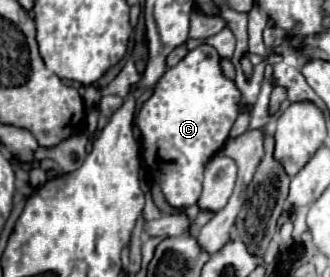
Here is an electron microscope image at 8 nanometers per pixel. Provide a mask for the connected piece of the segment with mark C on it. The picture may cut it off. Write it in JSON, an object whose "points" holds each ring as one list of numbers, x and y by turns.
{"points":[[200,45,190,51,176,67,170,67,164,77,158,81,152,97,142,105,138,113,138,129,142,133,142,161,150,171,150,179,158,181,166,201,172,207,190,207,198,201,202,193,202,173,206,163,224,147,230,127,238,117,240,91,234,81,222,75,218,67,218,53,210,45]]}

